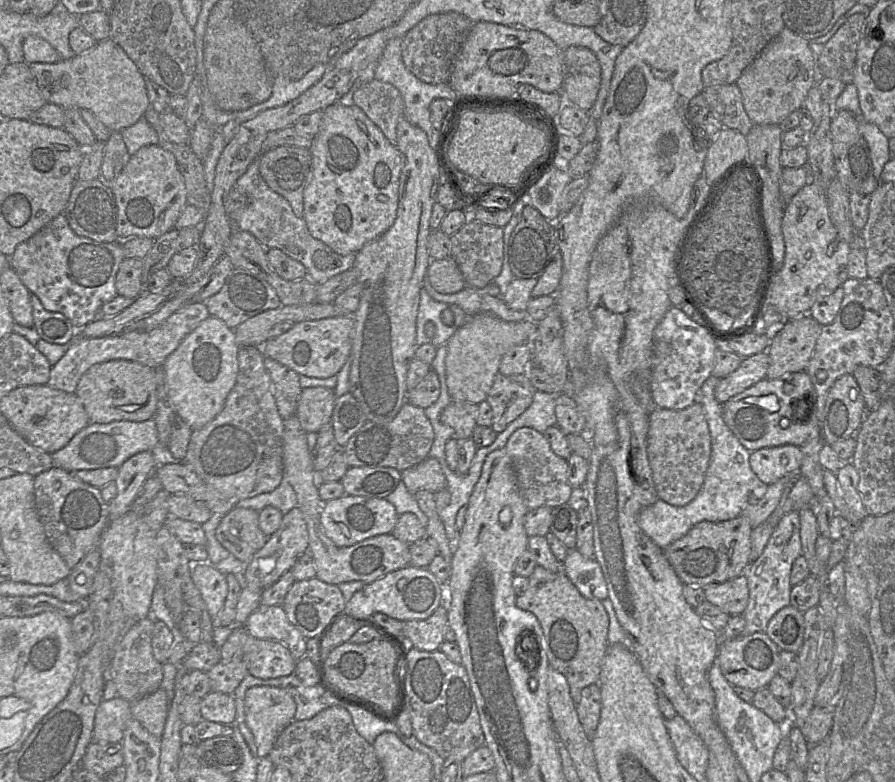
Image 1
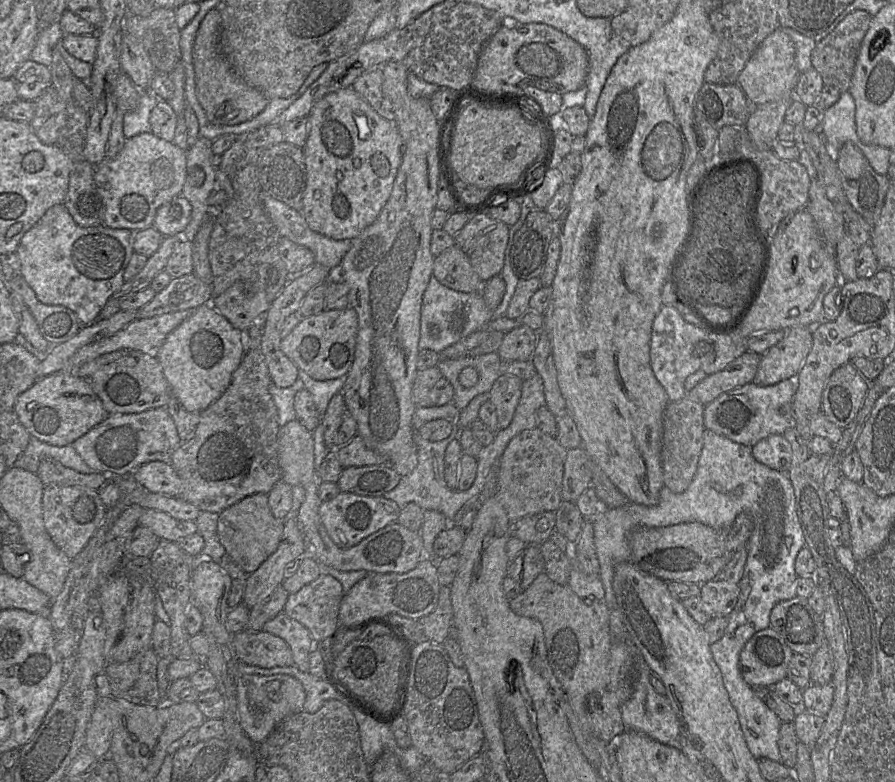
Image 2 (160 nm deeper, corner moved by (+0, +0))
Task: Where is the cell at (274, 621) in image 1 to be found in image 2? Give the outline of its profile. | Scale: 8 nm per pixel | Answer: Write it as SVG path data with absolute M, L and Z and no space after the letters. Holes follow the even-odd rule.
M283 611L266 622L262 631L269 632L286 641L292 651L294 665L302 672L309 672L309 655L314 641L305 626L287 616Z

